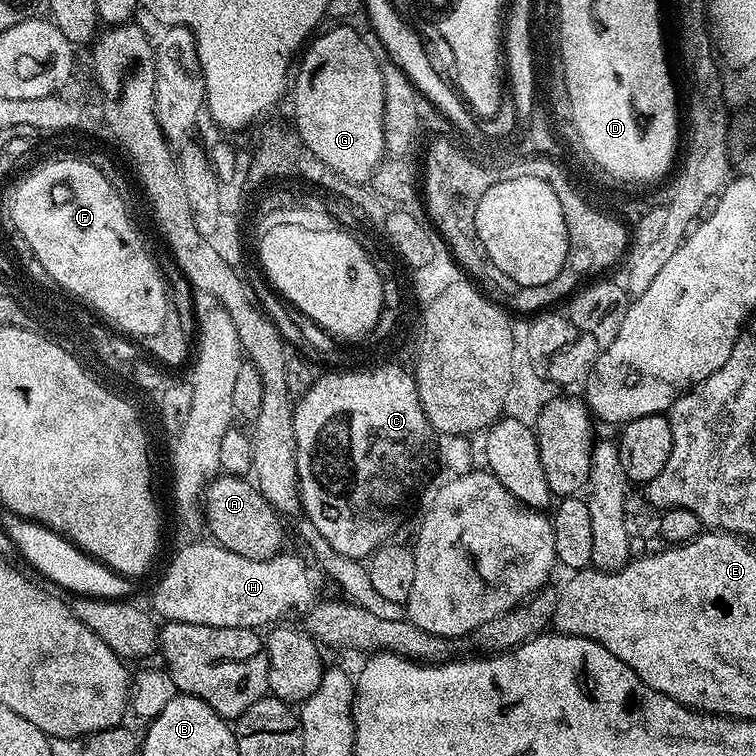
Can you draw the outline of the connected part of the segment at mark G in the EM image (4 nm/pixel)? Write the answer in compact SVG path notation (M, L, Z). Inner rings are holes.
M332 28L329 32L323 32L303 49L299 57L294 83L290 88L290 112L294 117L294 127L302 136L302 142L315 156L322 158L322 162L326 162L326 166L330 166L330 170L334 170L342 179L363 184L371 181L373 172L386 156L382 64L381 61L376 61L371 46L354 29Z

